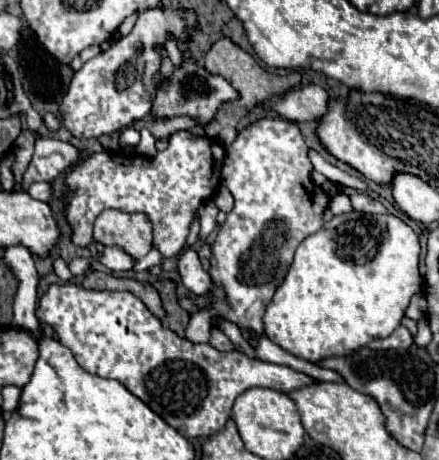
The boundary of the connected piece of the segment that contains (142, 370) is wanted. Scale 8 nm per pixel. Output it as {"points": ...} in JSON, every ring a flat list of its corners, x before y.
{"points":[[66,282,60,286,50,286,44,294,44,300,38,304,38,320,40,324,50,324,58,334,58,340,72,350,76,362,90,374,102,378,114,378,122,382,134,396,146,402,158,416,162,416,174,430,182,432,188,438,210,438,220,432,232,416,234,400,244,394,248,388,276,388,284,392,294,392,304,386,314,384,316,380,304,372,296,372,290,366,262,362,256,358,248,358,246,354,220,352,210,344,192,344,186,338,180,338,170,328,164,328,162,322,130,292,98,292,86,290,74,282]]}

